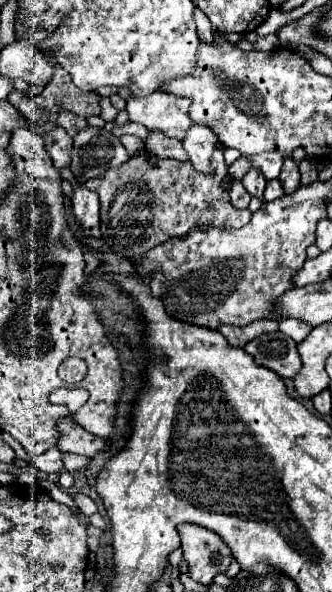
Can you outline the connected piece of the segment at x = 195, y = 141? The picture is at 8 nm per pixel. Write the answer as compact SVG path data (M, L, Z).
M194 124L190 128L190 134L186 134L184 138L184 150L190 154L190 162L194 170L202 174L214 174L210 160L216 146L218 146L218 138L214 138L212 130L206 130L206 126L202 124Z

